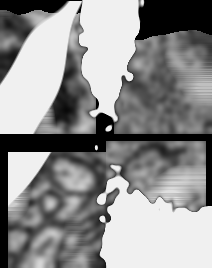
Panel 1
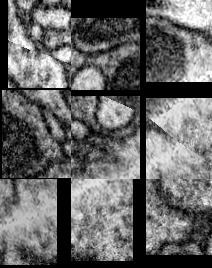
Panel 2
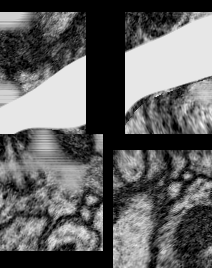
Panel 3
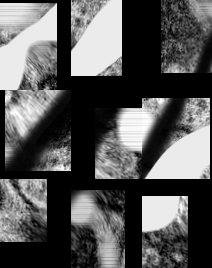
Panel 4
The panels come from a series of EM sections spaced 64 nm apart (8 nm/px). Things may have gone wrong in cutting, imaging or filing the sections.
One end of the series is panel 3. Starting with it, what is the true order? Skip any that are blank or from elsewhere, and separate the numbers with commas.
3, 4, 2, 1

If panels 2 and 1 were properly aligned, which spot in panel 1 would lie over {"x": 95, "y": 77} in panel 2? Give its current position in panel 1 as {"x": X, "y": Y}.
{"x": 60, "y": 165}

